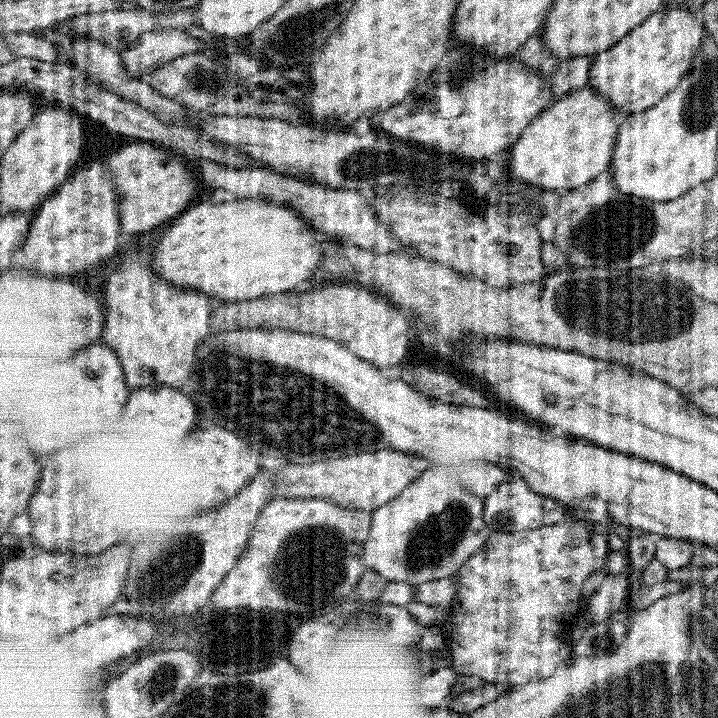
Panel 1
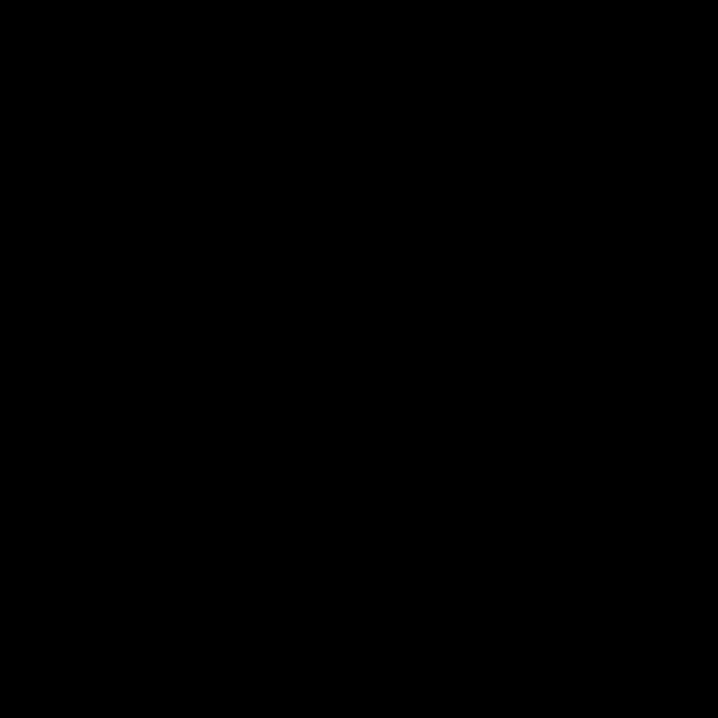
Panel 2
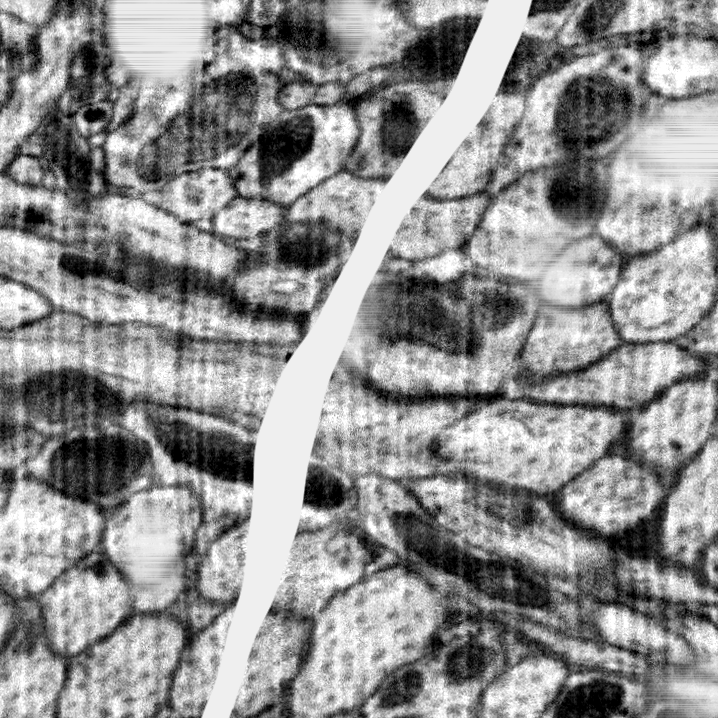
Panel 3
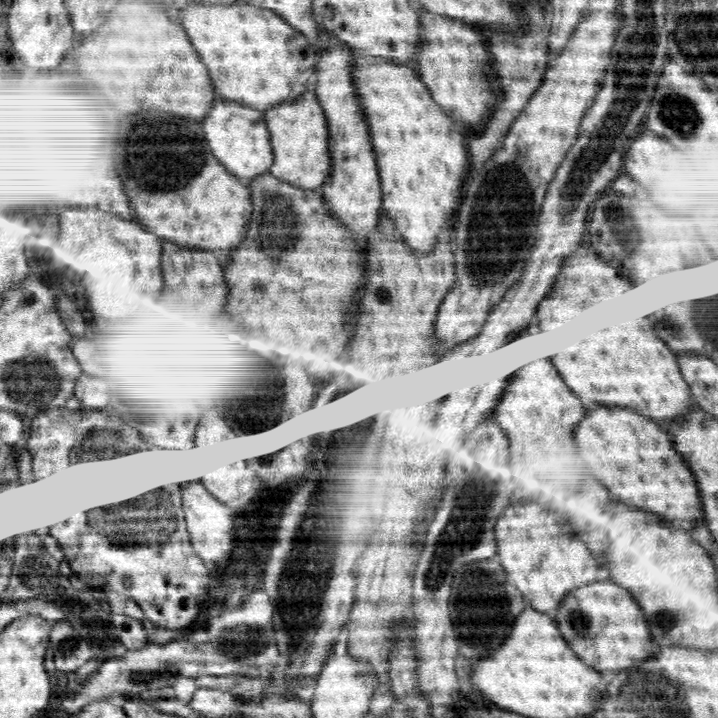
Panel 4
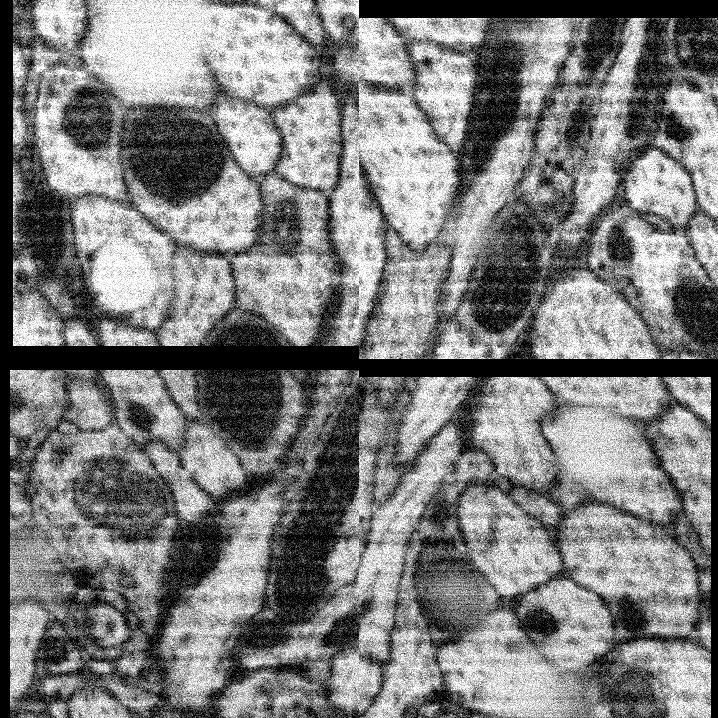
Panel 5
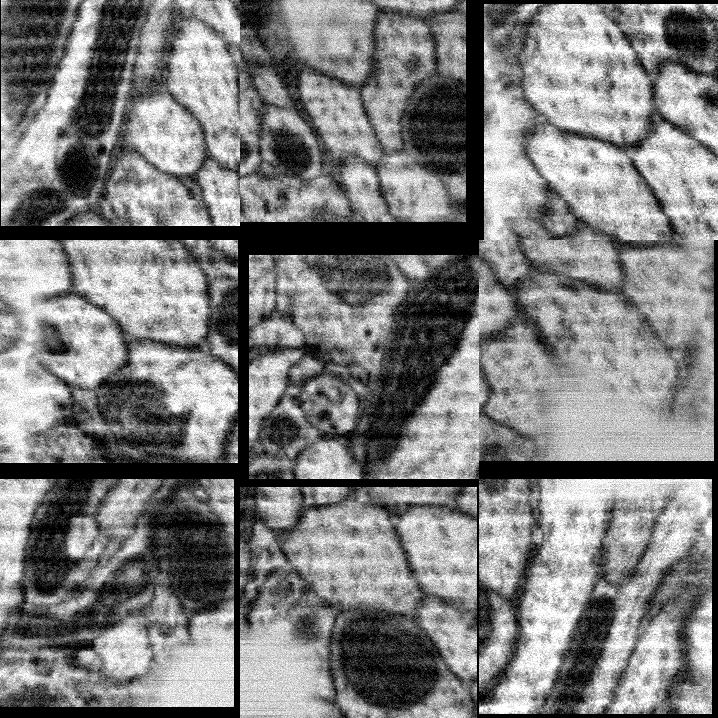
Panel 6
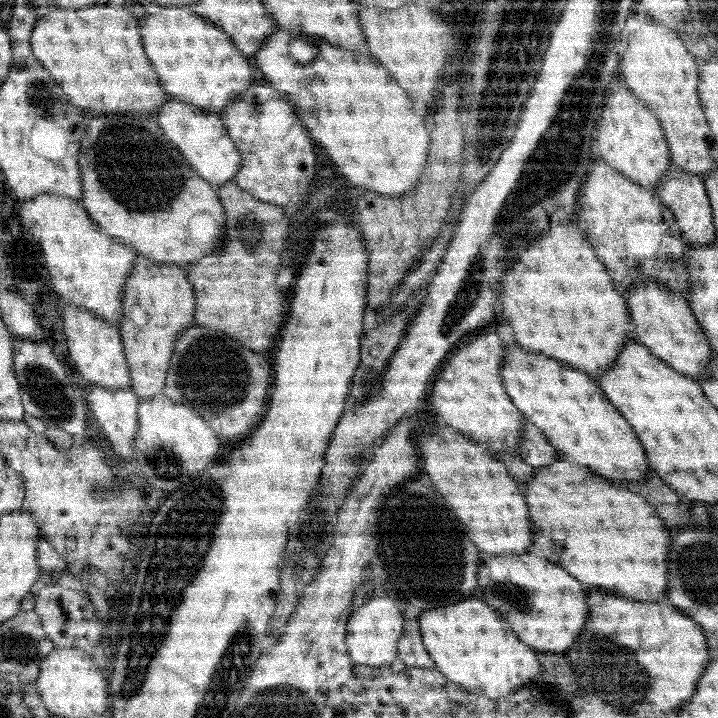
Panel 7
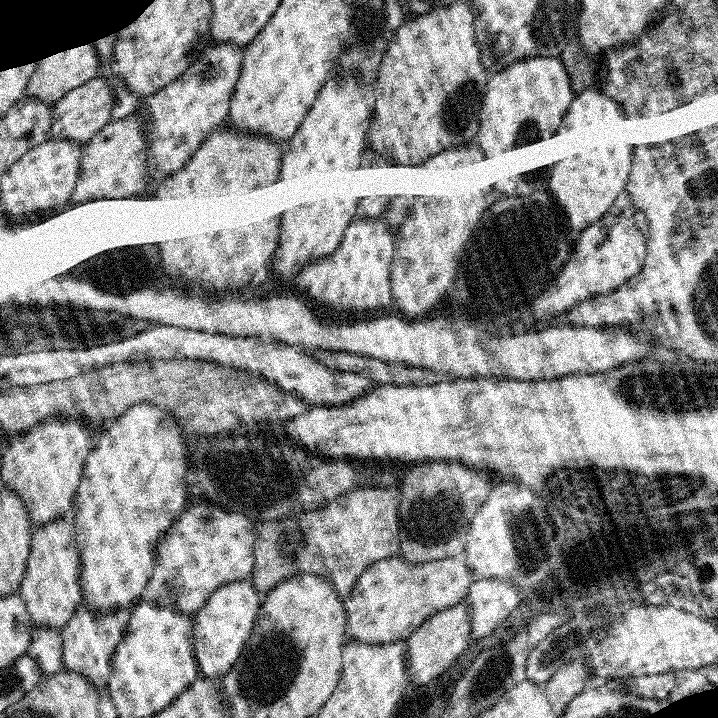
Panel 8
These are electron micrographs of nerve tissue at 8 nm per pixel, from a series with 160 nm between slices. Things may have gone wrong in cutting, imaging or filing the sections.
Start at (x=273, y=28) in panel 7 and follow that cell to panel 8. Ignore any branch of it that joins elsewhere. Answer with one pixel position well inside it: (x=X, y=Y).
(x=88, y=639)

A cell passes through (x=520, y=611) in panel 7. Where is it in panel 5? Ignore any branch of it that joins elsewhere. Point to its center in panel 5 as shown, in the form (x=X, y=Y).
(x=573, y=626)

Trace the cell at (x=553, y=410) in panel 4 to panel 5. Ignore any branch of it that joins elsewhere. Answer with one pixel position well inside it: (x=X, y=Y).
(x=504, y=413)

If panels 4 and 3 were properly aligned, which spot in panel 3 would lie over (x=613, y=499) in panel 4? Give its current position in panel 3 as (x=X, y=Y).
(x=208, y=611)

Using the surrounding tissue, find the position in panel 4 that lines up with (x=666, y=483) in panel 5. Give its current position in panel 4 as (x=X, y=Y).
(x=667, y=468)

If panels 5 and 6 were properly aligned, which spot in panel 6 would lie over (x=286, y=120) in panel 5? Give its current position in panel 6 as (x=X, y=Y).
(x=508, y=363)

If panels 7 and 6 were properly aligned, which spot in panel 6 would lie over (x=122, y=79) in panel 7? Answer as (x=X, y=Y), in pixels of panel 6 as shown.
(x=359, y=573)

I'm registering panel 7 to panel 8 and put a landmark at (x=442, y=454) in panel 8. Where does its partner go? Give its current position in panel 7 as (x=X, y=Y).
(x=261, y=405)

